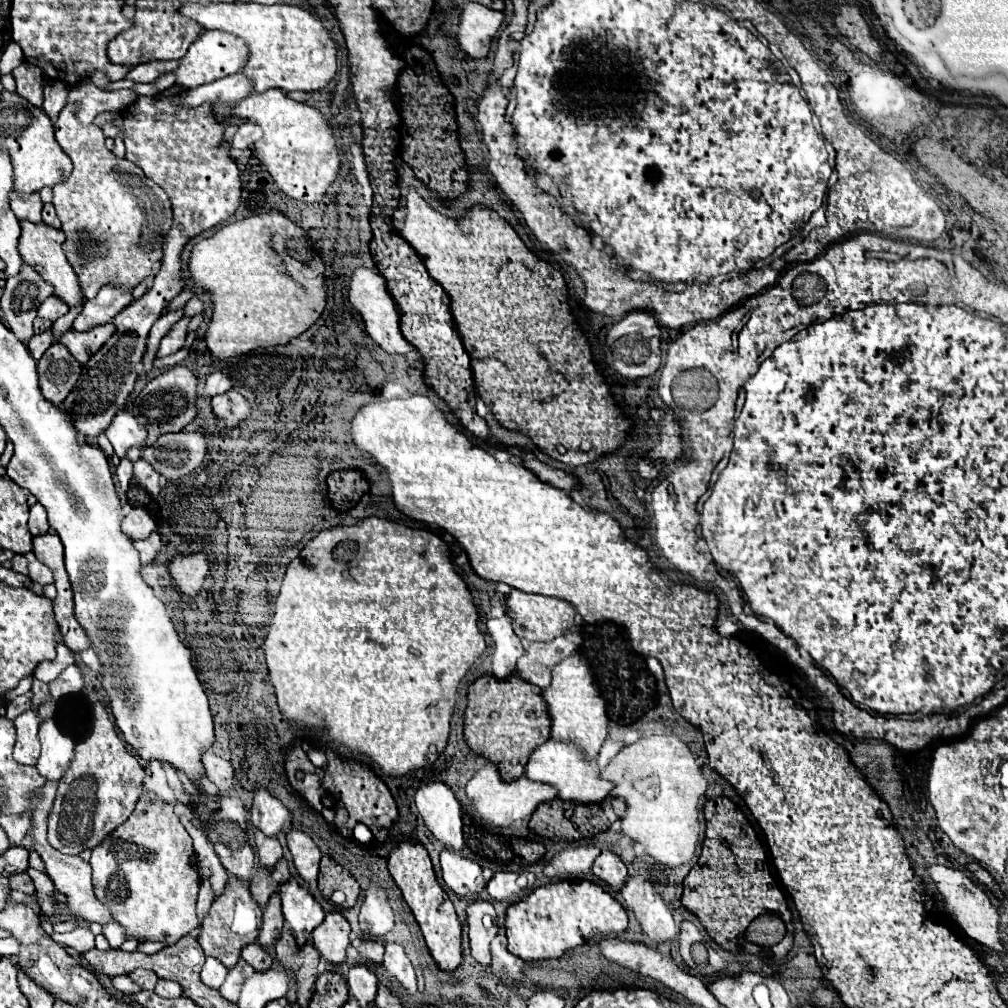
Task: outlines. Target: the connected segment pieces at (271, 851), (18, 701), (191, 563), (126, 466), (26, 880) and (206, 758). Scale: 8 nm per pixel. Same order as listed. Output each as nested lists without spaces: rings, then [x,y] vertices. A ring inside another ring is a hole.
[[[256,832],[256,848],[258,858],[264,868],[272,868],[282,858],[282,846],[276,838],[268,838],[262,832]]]
[[[16,696],[10,704],[8,704],[8,708],[6,708],[6,718],[8,720],[14,720],[18,714],[22,714],[24,710],[28,710],[30,708],[30,698],[28,696]]]
[[[204,554],[176,556],[170,562],[170,574],[180,592],[194,596],[200,592],[204,576],[208,574],[208,560]]]
[[[124,456],[116,468],[116,476],[120,482],[120,488],[128,488],[130,486],[130,478],[132,478],[132,462]]]
[[[26,872],[8,878],[8,884],[10,884],[12,890],[22,890],[26,894],[34,894],[34,884],[32,884],[32,880],[30,880],[30,876]]]
[[[206,750],[202,756],[202,764],[206,770],[206,776],[210,782],[214,782],[218,786],[218,790],[228,790],[232,786],[232,776],[234,776],[234,768],[228,760],[216,756],[214,752]]]

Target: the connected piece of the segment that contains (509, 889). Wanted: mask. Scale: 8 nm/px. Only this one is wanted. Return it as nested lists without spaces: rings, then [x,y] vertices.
[[[496,872],[486,886],[486,892],[494,900],[514,900],[522,894],[522,890],[516,884],[516,878],[518,874],[514,872]]]

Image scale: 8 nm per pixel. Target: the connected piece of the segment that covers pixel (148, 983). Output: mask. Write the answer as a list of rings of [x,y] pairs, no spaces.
[[[136,968],[136,970],[132,970],[128,976],[130,976],[142,990],[152,990],[154,984],[156,984],[156,980],[158,980],[158,976],[156,976],[152,970],[144,970],[144,968]]]

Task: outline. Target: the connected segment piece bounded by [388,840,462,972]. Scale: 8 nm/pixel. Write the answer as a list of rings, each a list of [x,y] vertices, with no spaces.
[[[402,840],[400,846],[388,858],[388,870],[390,870],[396,886],[402,890],[402,896],[404,896],[406,904],[410,906],[410,910],[424,934],[424,940],[426,940],[426,946],[428,946],[432,958],[444,972],[454,972],[462,964],[462,942],[460,942],[462,924],[458,922],[458,916],[456,916],[456,910],[454,910],[450,898],[436,882],[436,874],[434,874],[426,848],[420,844],[410,844],[410,842]]]

